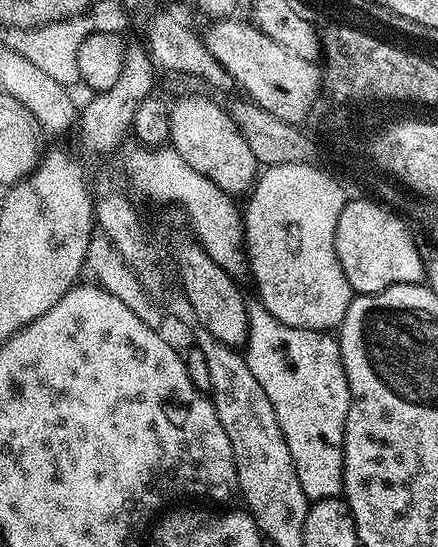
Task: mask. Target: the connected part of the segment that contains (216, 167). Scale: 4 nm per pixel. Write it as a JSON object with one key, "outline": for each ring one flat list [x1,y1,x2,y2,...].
{"outline":[[180,99,169,106,168,121,170,146,190,169,198,169,202,177,210,177,218,189,233,197,240,197,243,191,251,192,258,178,258,164,225,108,223,111,212,99]]}

